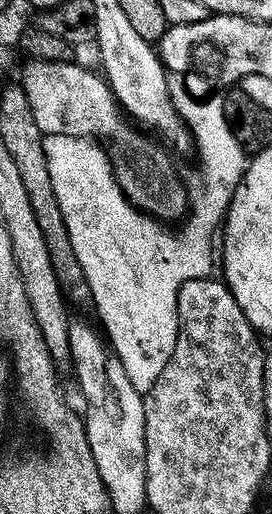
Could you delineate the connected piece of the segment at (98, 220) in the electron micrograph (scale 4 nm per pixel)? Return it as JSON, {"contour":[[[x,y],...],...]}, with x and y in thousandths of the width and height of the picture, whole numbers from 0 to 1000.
{"contour":[[[651,160],[629,161],[625,189],[640,193],[640,210],[669,226],[669,233],[695,249],[710,278],[728,288],[728,304],[743,309],[743,375],[728,383],[710,383],[706,395],[691,405],[691,418],[665,430],[658,451],[636,451],[636,442],[614,440],[599,430],[533,414],[507,411],[463,379],[441,370],[434,348],[419,344],[419,321],[404,317],[393,290],[371,278],[349,276],[331,268],[298,265],[191,265],[173,263],[158,270],[158,288],[169,294],[176,339],[191,339],[191,370],[206,370],[206,393],[221,393],[221,409],[228,422],[243,434],[250,447],[250,463],[265,471],[265,486],[279,494],[279,502],[294,510],[294,525],[309,525],[309,541],[324,541],[324,556],[331,558],[331,580],[342,597],[360,597],[360,615],[375,621],[371,636],[382,640],[386,660],[397,663],[423,693],[441,696],[441,704],[456,704],[456,720],[471,728],[471,735],[485,743],[485,751],[500,751],[500,759],[533,767],[548,755],[574,743],[581,720],[588,714],[588,691],[581,693],[581,661],[621,663],[632,654],[632,634],[654,626],[654,560],[695,545],[739,545],[750,533],[772,533],[794,521],[794,453],[805,449],[809,438],[820,434],[831,418],[831,403],[846,397],[846,387],[860,383],[868,362],[886,354],[890,342],[904,335],[912,317],[912,298],[882,284],[882,276],[868,276],[868,268],[853,261],[853,253],[838,245],[838,237],[824,230],[824,198],[816,187],[772,187],[754,195],[743,187],[710,187],[691,173]]]}

